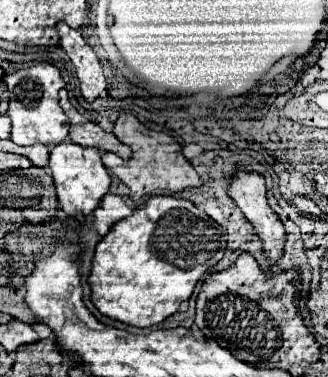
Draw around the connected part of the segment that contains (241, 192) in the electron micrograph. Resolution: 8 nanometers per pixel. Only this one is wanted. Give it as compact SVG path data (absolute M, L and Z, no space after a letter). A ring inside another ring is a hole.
M241 165L235 167L235 173L229 179L229 197L235 201L235 205L243 211L243 215L247 217L247 221L253 225L257 237L263 243L263 253L265 257L275 265L285 249L285 241L287 241L287 233L285 233L285 225L279 219L279 215L271 209L269 201L267 201L267 187L265 187L265 177L255 173L255 171L247 171Z

